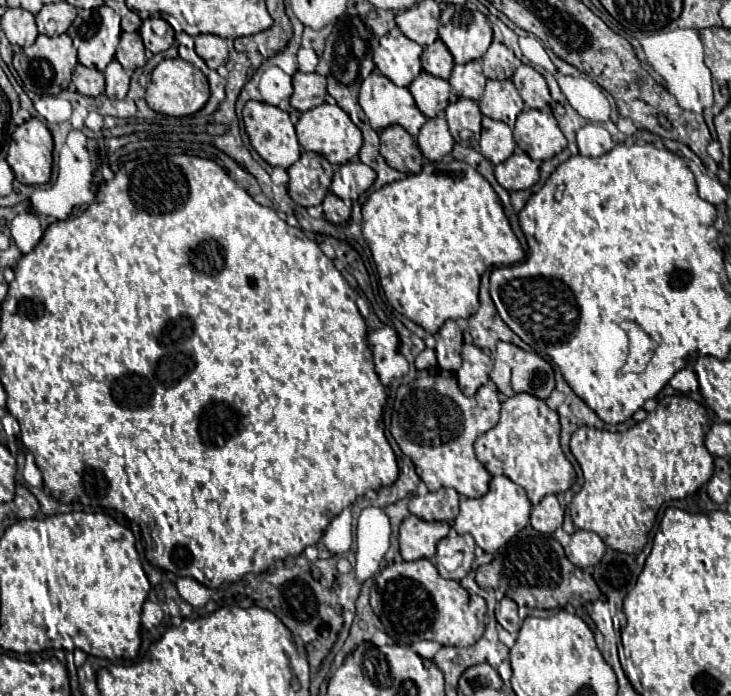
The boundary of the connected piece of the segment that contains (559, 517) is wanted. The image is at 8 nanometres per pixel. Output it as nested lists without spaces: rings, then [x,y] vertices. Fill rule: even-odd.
[[[547,495],[537,507],[531,511],[531,525],[541,531],[551,535],[555,529],[562,527],[564,521],[564,509],[559,505],[555,495]]]

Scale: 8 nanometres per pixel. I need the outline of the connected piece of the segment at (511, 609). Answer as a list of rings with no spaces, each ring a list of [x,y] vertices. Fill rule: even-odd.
[[[503,597],[501,603],[499,603],[499,607],[497,607],[497,611],[495,611],[495,615],[497,615],[497,621],[499,621],[511,635],[517,635],[517,633],[519,633],[523,621],[521,621],[519,615],[517,615],[517,603],[515,603],[513,599]]]

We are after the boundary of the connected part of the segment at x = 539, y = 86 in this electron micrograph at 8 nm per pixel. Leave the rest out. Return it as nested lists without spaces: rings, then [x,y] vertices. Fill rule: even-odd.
[[[521,65],[515,73],[513,73],[513,83],[521,95],[521,99],[533,107],[533,109],[543,109],[549,105],[551,101],[551,93],[547,87],[545,77],[535,71],[531,65]]]

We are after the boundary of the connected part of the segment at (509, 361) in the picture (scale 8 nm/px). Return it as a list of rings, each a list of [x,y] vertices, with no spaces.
[[[499,341],[495,351],[495,367],[491,379],[499,389],[499,373],[511,373],[513,393],[531,393],[539,399],[547,399],[555,389],[555,377],[551,365],[537,353],[527,353],[513,343]]]

